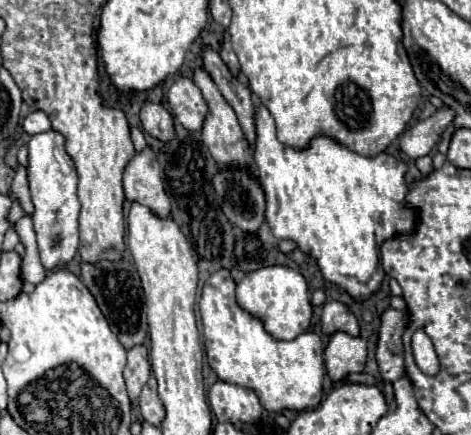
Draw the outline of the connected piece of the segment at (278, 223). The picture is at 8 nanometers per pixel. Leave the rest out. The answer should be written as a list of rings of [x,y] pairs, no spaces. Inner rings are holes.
[[[260,107],[258,113],[256,113],[256,133],[258,133],[258,137],[256,137],[256,153],[254,153],[256,177],[258,177],[258,181],[260,181],[260,185],[264,187],[264,193],[266,193],[266,201],[268,201],[266,221],[268,221],[272,233],[274,233],[274,237],[276,237],[276,239],[290,239],[290,241],[294,241],[294,243],[298,245],[298,249],[300,249],[304,255],[316,259],[316,263],[318,263],[318,267],[320,267],[324,279],[330,281],[330,283],[334,283],[334,285],[338,285],[338,287],[342,287],[356,303],[362,303],[362,301],[370,299],[370,297],[380,289],[382,279],[384,279],[384,275],[378,275],[378,271],[380,271],[380,245],[382,245],[384,241],[392,239],[392,237],[412,233],[414,227],[416,227],[416,211],[410,209],[410,207],[406,207],[406,203],[404,203],[406,193],[408,193],[408,183],[406,183],[406,179],[402,179],[402,177],[406,177],[408,165],[406,165],[402,159],[396,159],[396,157],[392,157],[392,155],[388,155],[388,153],[380,153],[380,155],[376,155],[376,157],[362,157],[362,155],[358,155],[358,153],[354,153],[354,151],[350,151],[350,149],[338,145],[334,139],[322,137],[322,135],[316,137],[316,139],[312,139],[312,143],[310,143],[308,149],[294,149],[294,147],[282,145],[282,143],[276,139],[276,125],[274,125],[272,115],[266,111],[266,107]]]

